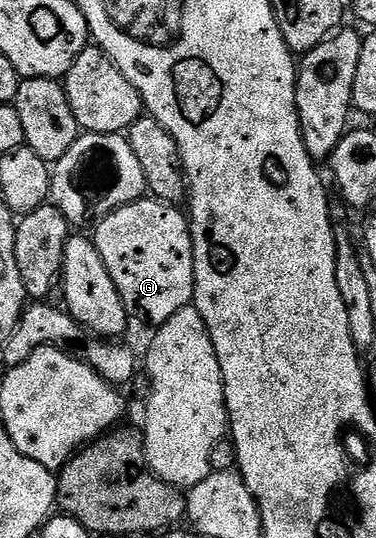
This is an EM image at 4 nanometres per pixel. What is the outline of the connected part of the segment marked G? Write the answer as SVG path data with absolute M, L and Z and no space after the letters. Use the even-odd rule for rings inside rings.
M154 196L138 198L136 202L125 204L111 214L100 218L94 227L93 241L101 260L105 260L105 268L109 268L109 276L113 276L113 284L132 319L144 318L152 322L152 327L162 326L169 316L181 312L181 308L192 305L195 301L195 261L193 260L193 240L191 224L186 213L178 210L178 205L161 202Z

